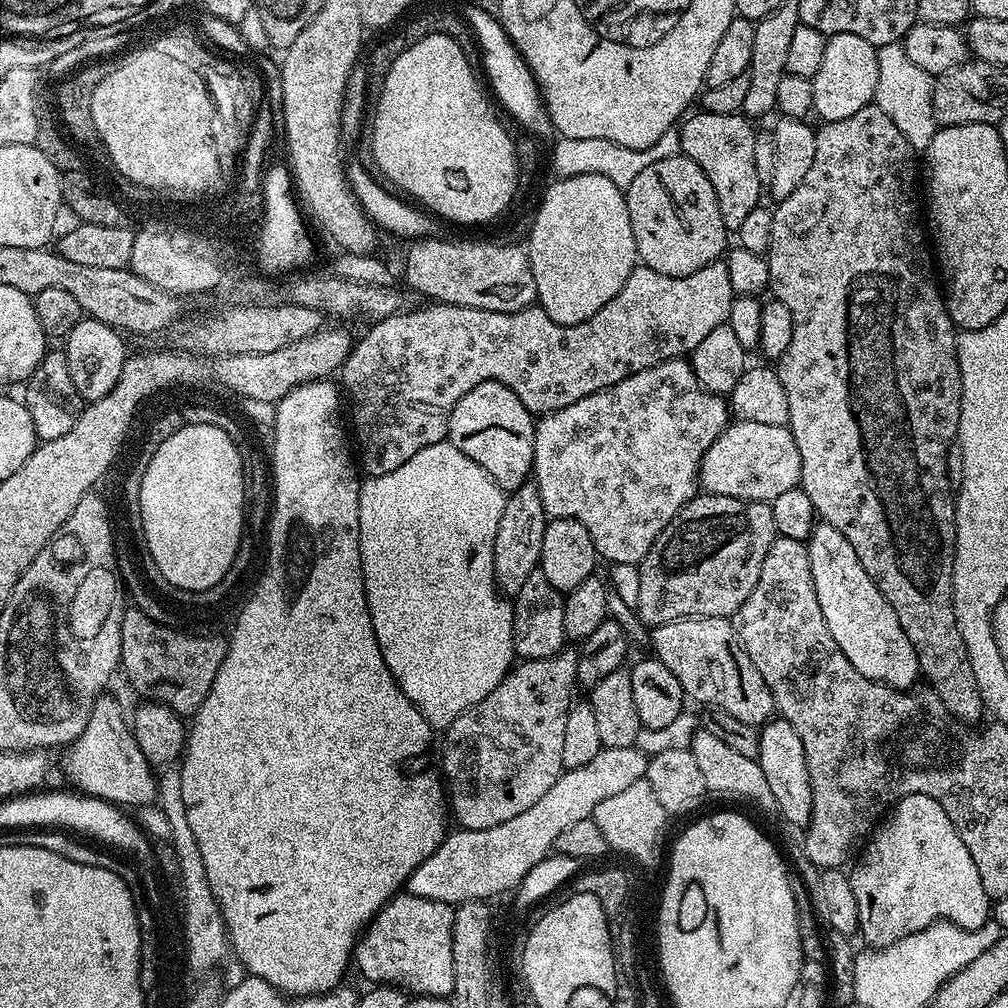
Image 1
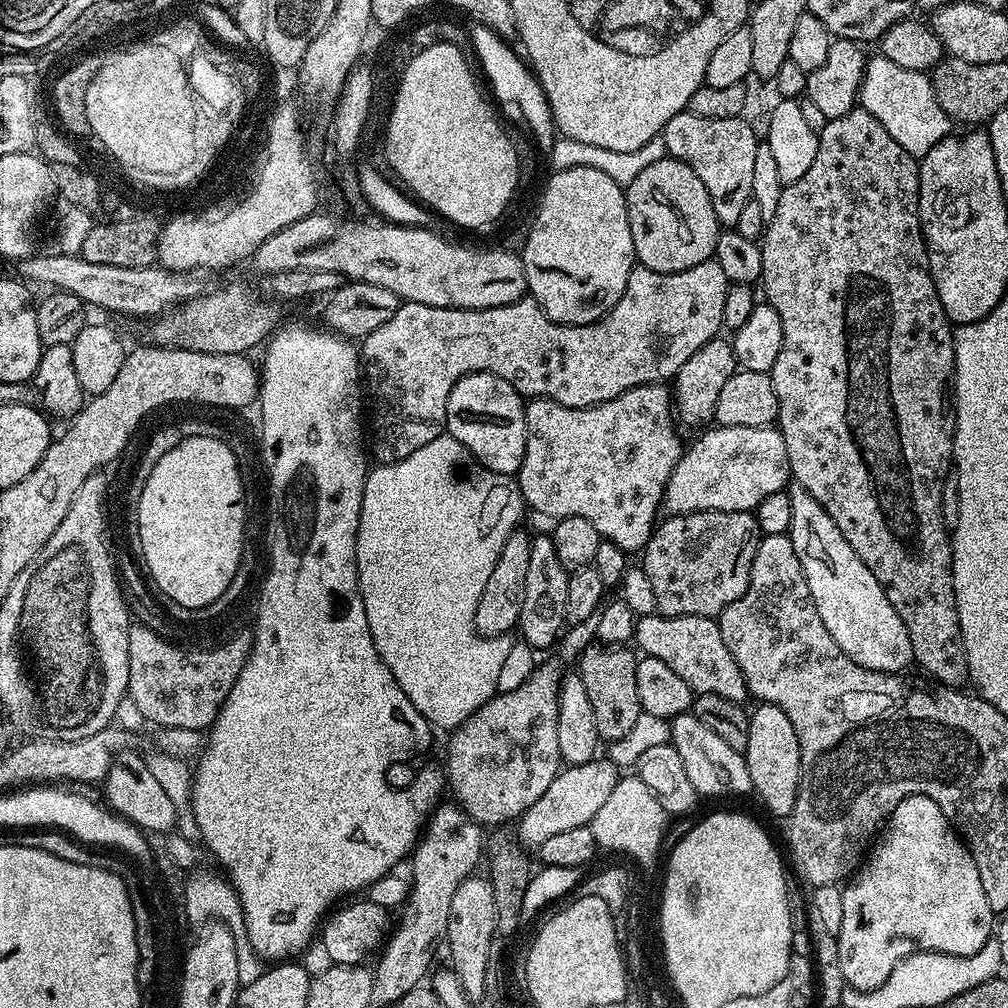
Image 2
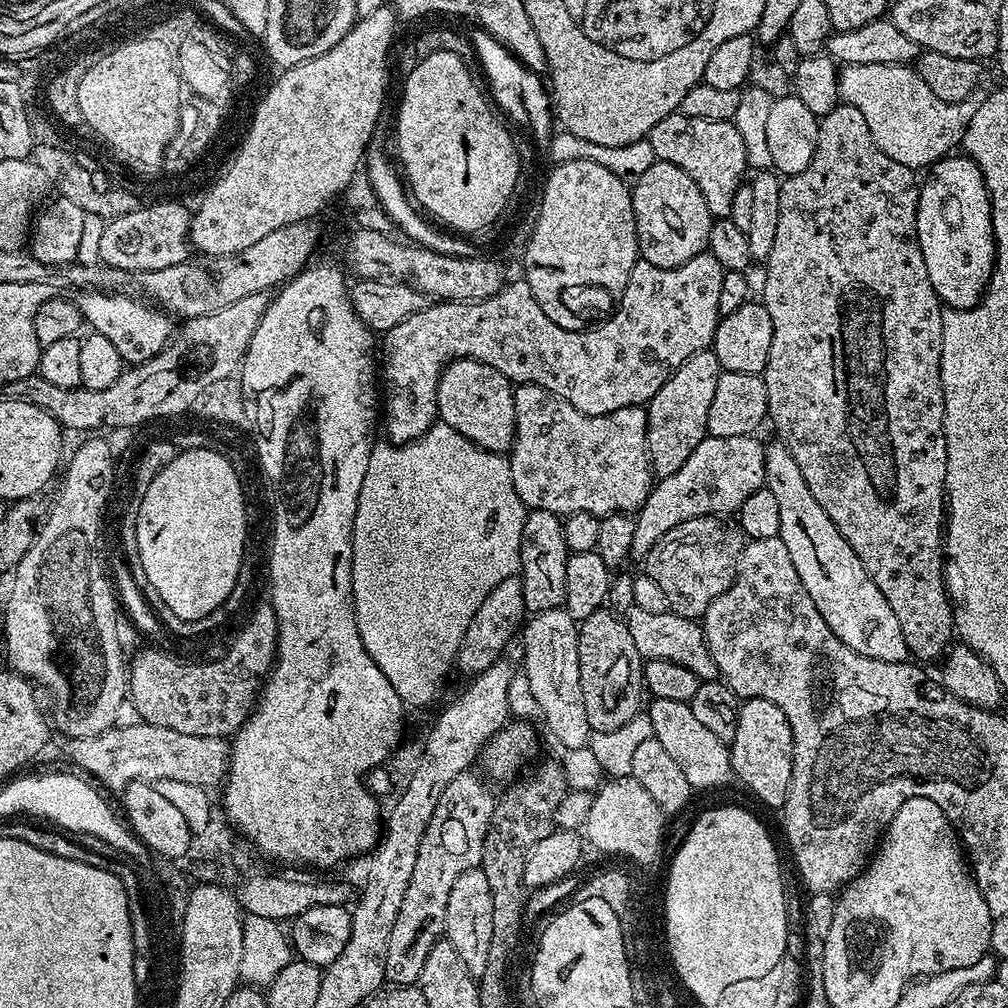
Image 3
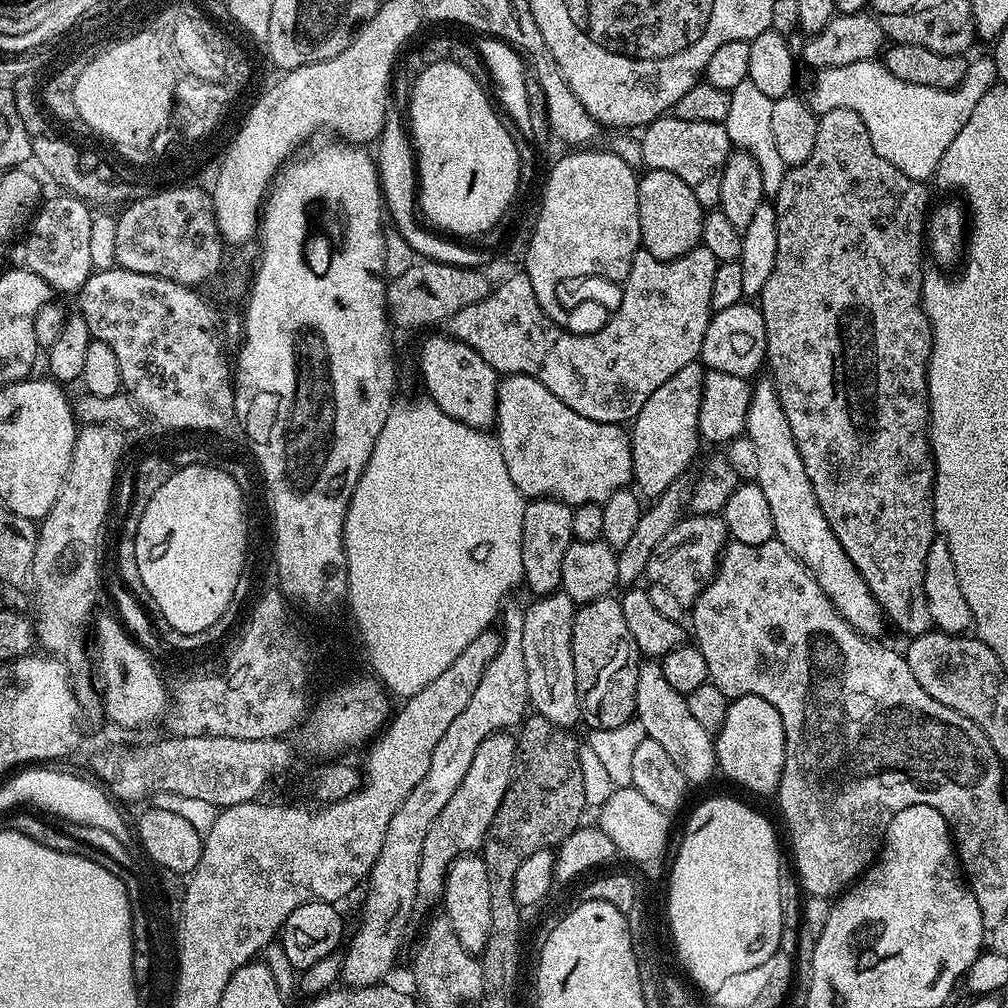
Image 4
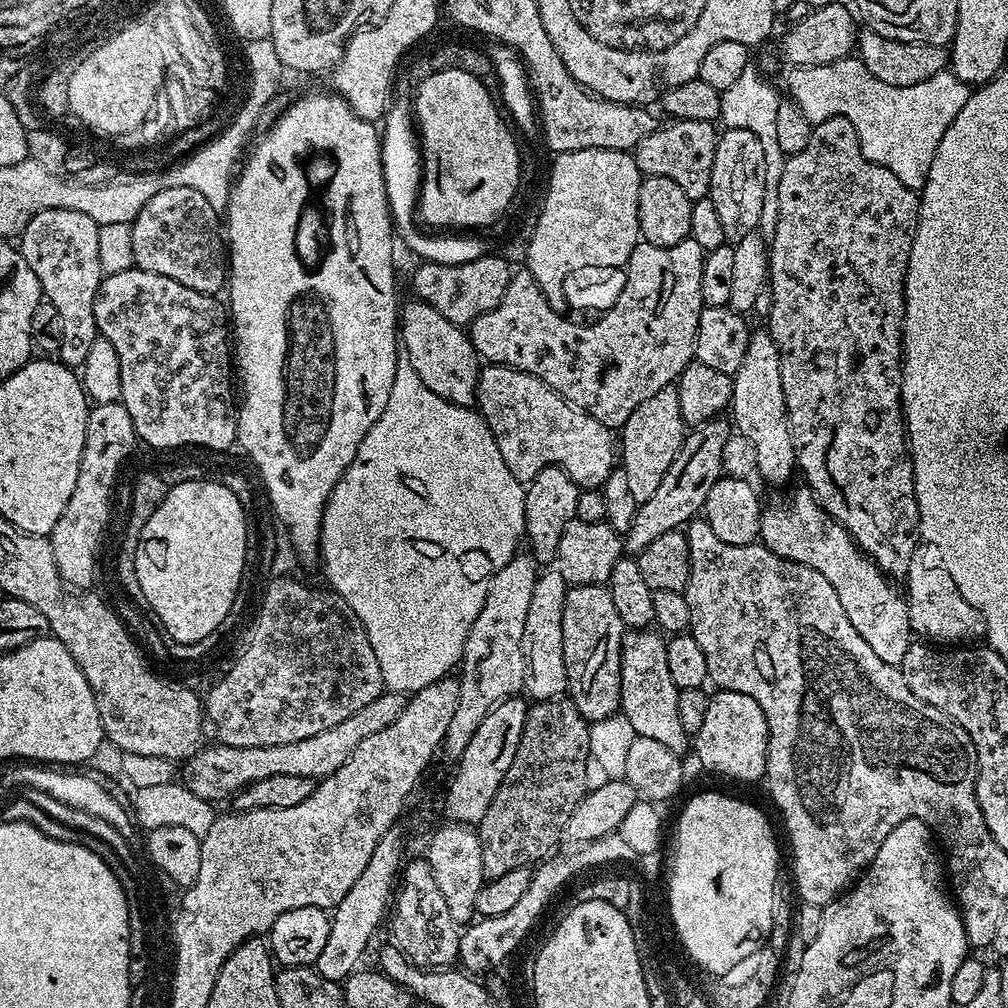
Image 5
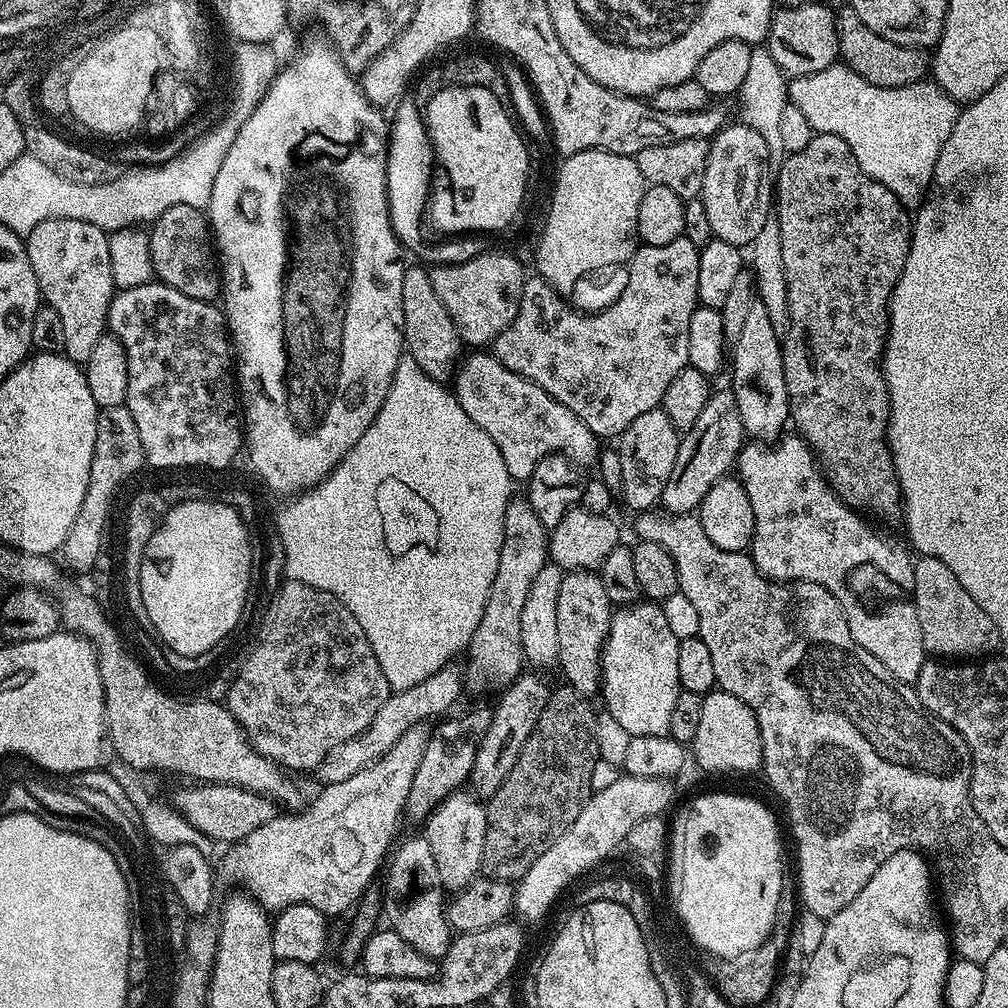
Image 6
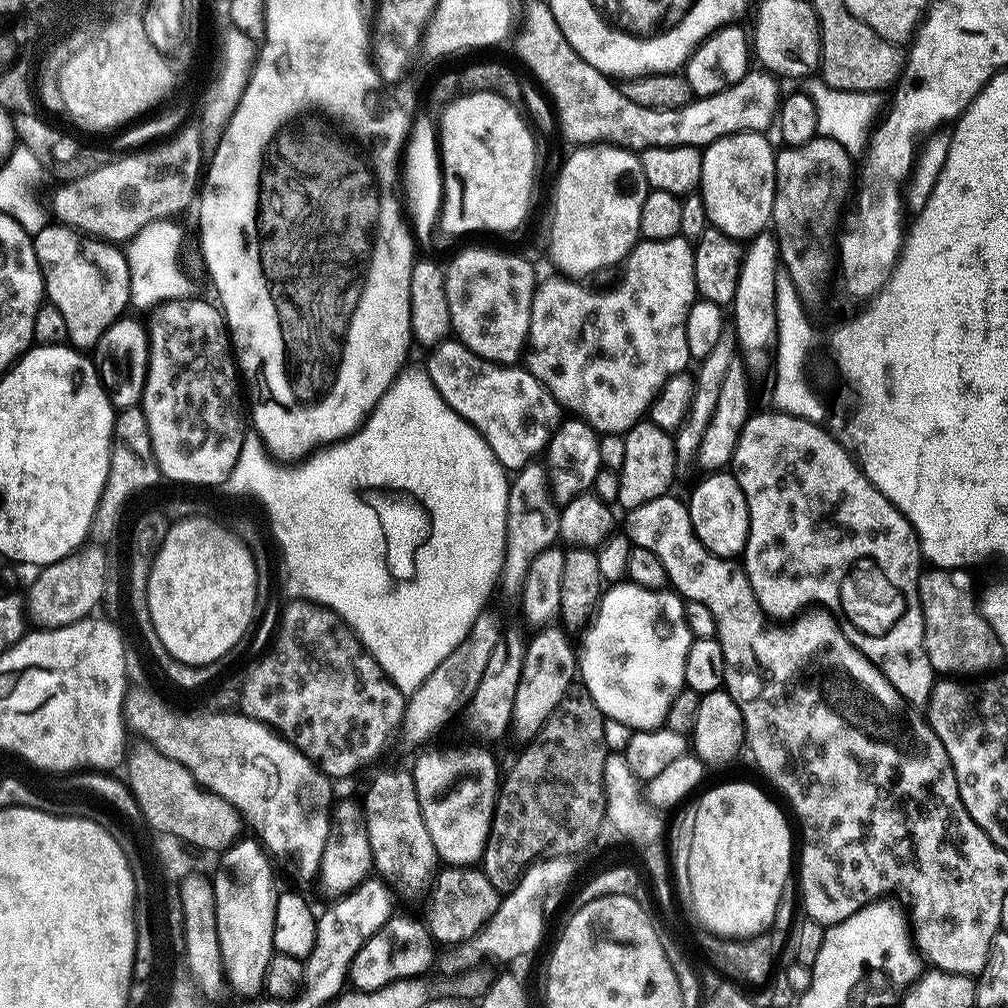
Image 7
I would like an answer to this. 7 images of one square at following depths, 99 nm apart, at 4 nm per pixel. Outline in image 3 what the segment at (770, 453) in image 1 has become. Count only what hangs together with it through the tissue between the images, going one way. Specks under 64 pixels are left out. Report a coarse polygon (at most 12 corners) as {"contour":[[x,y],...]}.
{"contour":[[707,435],[635,515],[629,561],[765,485],[753,435]]}

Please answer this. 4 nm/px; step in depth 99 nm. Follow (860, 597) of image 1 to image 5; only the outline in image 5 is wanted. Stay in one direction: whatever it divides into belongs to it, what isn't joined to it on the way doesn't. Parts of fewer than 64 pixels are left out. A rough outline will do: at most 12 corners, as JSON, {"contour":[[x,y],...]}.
{"contour":[[753,331],[730,416],[768,484],[797,471],[780,355]]}

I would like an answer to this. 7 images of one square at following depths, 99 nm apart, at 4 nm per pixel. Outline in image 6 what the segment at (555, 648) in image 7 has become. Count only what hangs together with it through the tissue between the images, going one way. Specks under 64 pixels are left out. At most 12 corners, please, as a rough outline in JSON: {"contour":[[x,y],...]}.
{"contour":[[521,674],[499,693],[470,777],[491,798],[514,770],[550,695]]}

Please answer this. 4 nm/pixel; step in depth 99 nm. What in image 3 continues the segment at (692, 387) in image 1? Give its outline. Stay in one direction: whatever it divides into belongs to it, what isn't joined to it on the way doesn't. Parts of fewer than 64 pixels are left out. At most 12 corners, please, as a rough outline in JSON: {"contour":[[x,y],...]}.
{"contour":[[512,398],[525,509],[632,514],[654,485],[643,407]]}

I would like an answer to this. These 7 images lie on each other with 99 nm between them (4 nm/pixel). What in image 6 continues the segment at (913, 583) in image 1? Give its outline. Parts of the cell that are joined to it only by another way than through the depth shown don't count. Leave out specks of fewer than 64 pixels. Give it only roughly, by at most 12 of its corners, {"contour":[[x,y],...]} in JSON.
{"contour":[[834,134],[774,176],[788,415],[897,519],[882,357],[913,217]]}

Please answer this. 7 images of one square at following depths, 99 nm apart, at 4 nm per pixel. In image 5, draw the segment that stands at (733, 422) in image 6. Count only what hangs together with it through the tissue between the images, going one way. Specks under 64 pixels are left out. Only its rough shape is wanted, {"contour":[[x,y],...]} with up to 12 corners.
{"contour":[[729,424],[685,435],[622,540],[639,554],[683,529],[725,471]]}

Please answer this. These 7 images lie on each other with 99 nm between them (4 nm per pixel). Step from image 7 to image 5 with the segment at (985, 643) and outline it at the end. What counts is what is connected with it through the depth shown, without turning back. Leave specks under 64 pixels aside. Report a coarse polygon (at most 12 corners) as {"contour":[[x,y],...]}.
{"contour":[[938,546],[910,560],[908,617],[940,646],[979,641],[982,613],[954,586]]}

